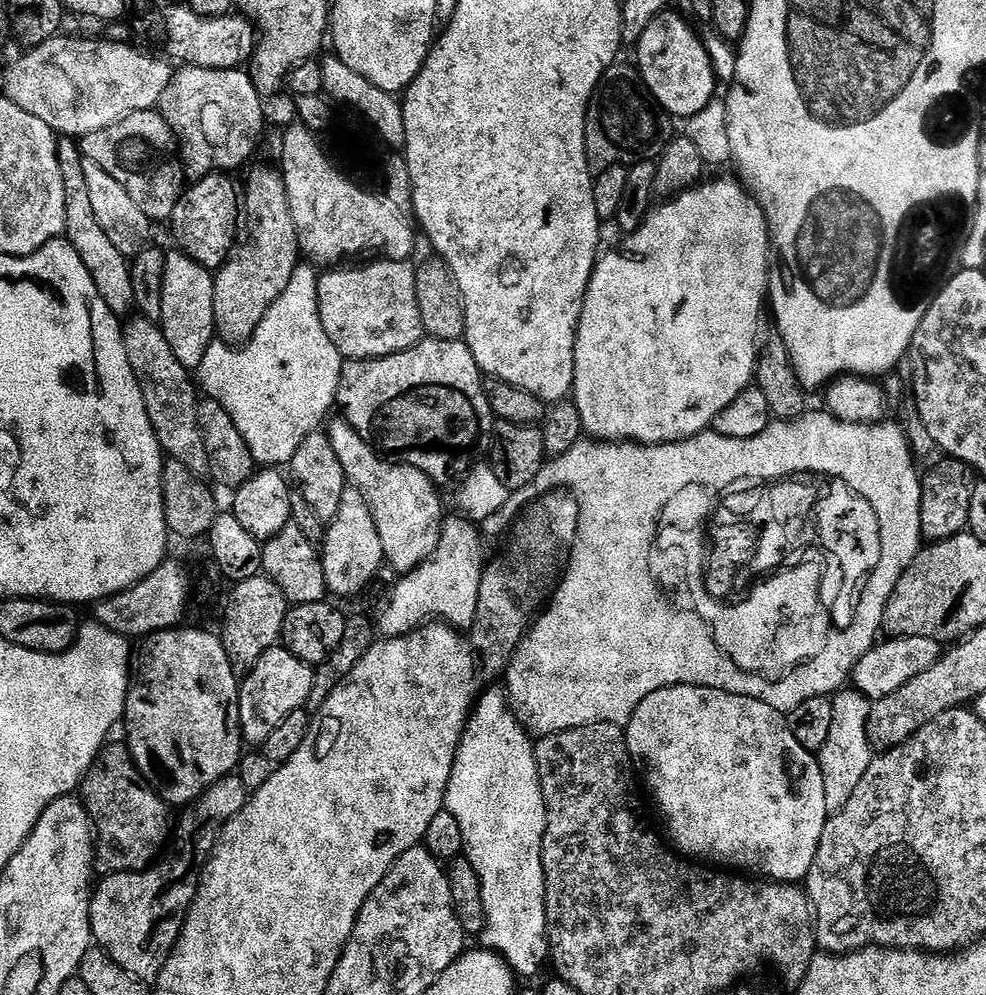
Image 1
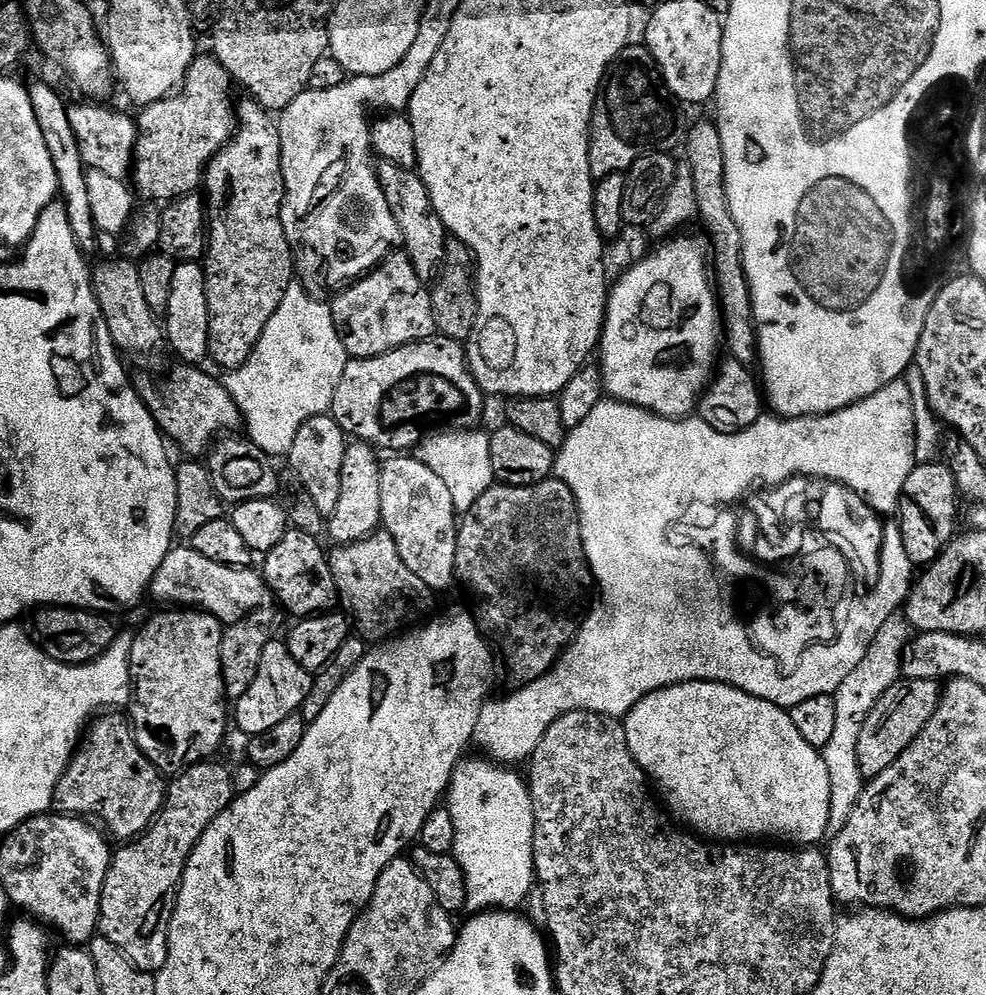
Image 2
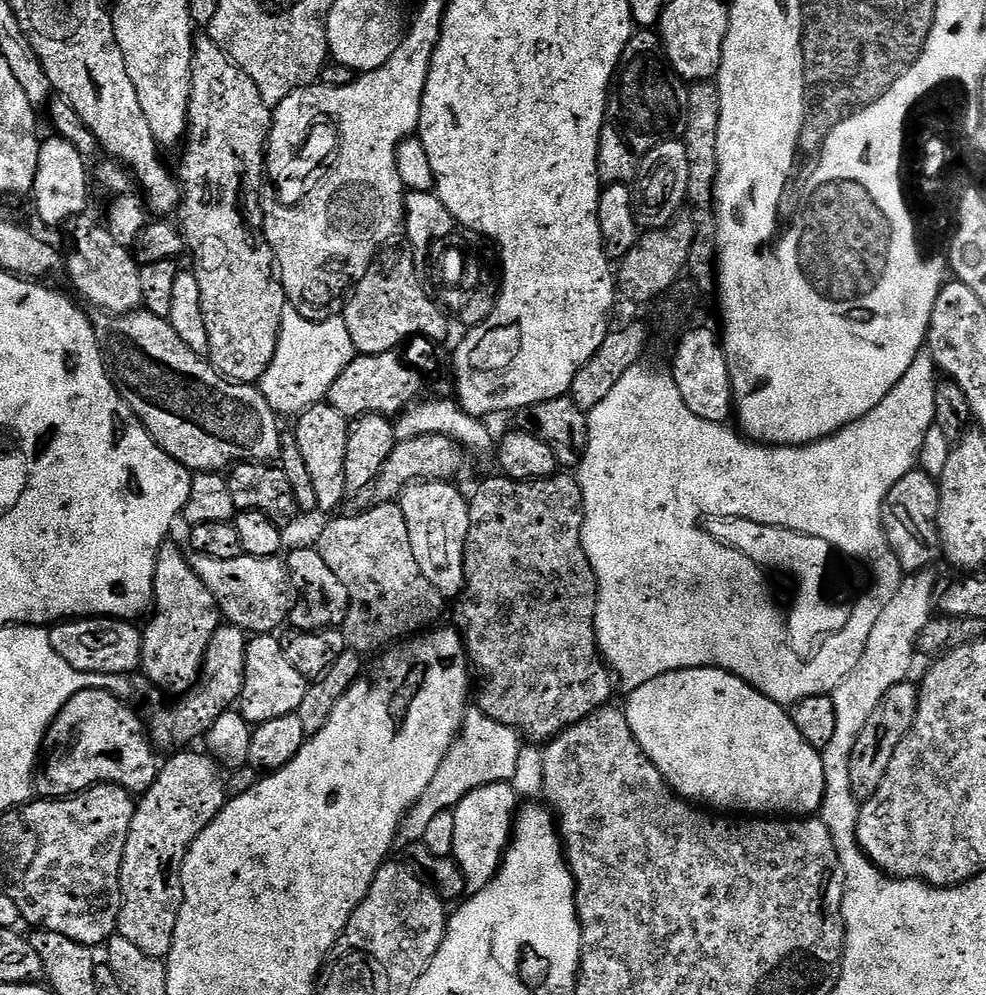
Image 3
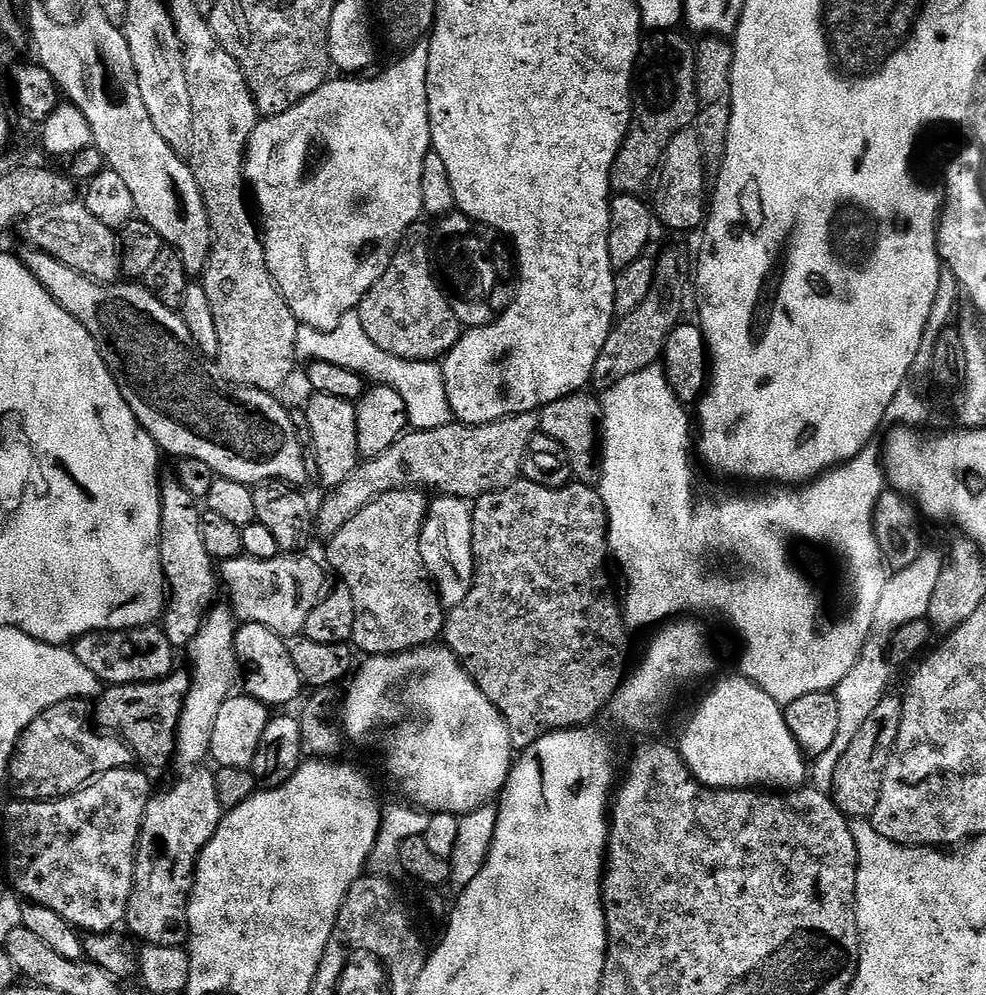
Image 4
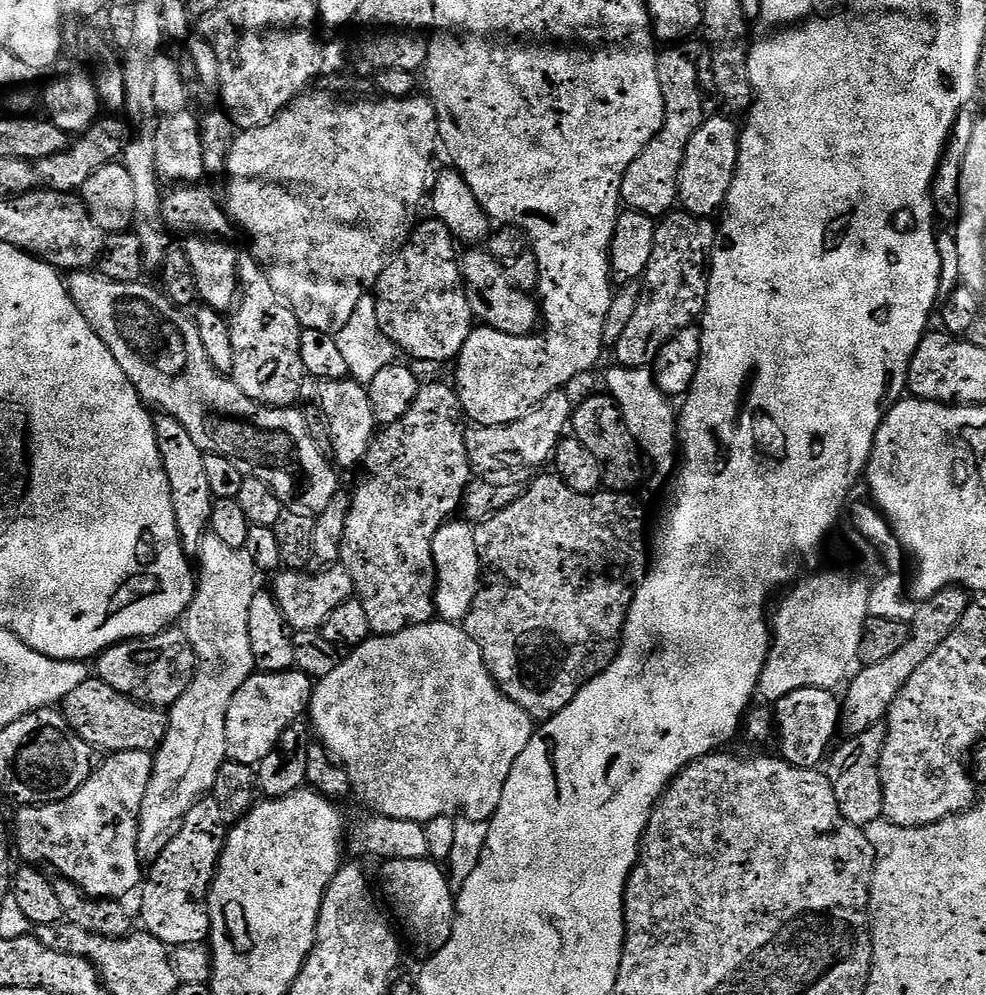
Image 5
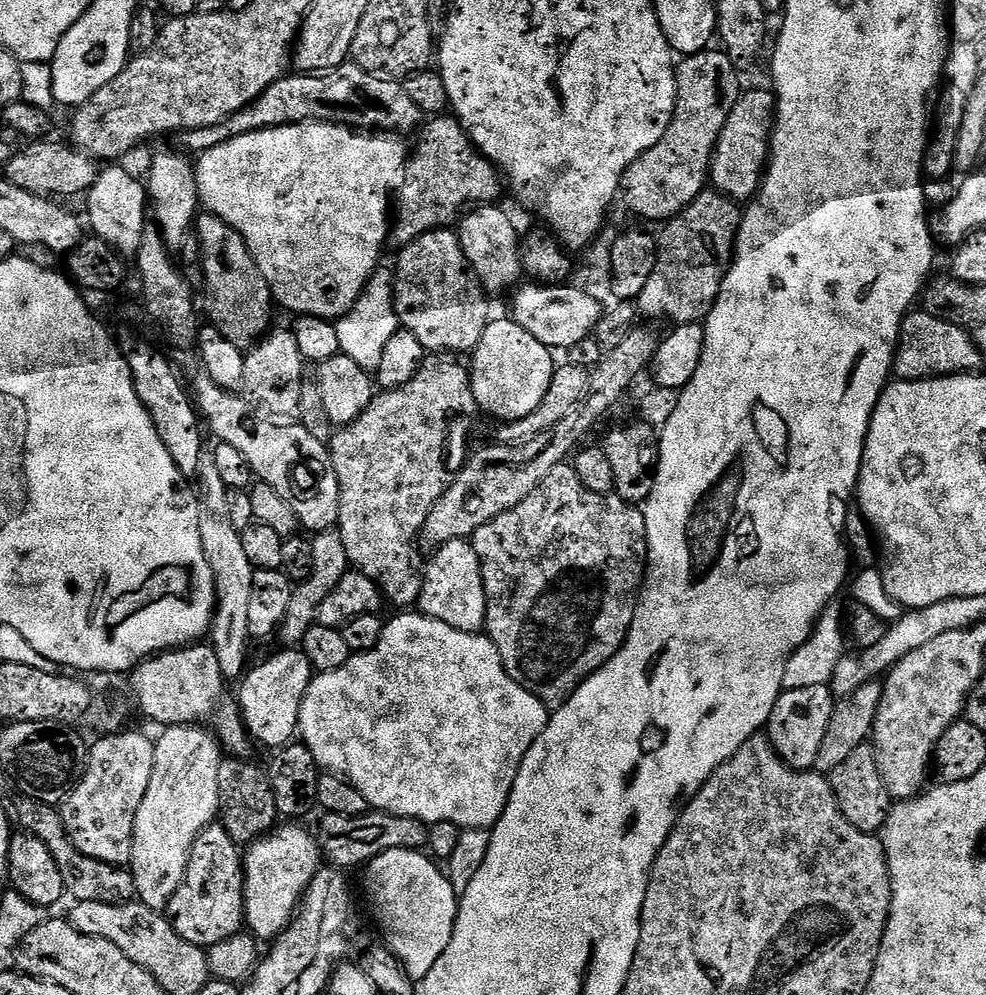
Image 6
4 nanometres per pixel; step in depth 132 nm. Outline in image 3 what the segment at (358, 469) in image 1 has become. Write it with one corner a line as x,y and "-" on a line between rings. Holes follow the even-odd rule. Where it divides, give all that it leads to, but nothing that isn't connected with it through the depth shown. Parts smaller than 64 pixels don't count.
426,480
409,484
398,497
402,514
406,518
406,526
410,530
410,546
414,546
414,558
418,558
418,566
426,578
446,598
459,597
464,591
464,547
470,530
470,510
468,509
469,497
463,496
456,489
457,485
442,480

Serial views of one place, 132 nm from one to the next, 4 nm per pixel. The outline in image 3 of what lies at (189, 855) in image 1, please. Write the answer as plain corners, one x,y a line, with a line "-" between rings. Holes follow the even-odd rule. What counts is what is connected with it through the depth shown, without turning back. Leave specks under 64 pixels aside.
180,750
168,761
159,765
156,781
150,790
139,797
136,813
130,822
130,834
126,838
126,850
122,854
120,871
120,917
116,920
118,935
126,942
134,942
138,950
151,956
167,958
174,942
174,926
178,922
180,907
184,901
180,871
188,848
214,822
214,818
226,803
226,780
220,764
203,751

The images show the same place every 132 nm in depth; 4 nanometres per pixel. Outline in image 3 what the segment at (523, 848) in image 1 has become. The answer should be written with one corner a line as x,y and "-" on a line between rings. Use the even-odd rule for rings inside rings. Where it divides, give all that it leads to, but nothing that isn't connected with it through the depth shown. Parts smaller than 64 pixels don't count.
511,783
482,786
462,798
454,809
454,850
452,856
464,875
465,893
482,890
496,877
508,841
512,838
518,811
516,792

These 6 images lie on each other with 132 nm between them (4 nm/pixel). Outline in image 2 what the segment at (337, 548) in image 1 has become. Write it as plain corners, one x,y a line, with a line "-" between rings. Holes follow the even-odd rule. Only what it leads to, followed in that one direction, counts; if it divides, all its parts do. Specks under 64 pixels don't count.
363,442
349,443
346,450
346,458
342,458
342,487
338,493
338,507
334,509
334,514
327,517
328,536
333,541
333,545
353,544
362,538
371,536
382,524
382,486
380,485
380,466
382,463
377,449
371,444

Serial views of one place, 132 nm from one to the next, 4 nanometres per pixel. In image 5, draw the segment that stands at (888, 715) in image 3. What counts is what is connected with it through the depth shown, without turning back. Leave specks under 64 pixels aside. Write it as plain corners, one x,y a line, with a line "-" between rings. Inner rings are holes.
883,723
878,726
870,726
870,730
866,730
866,734
847,737
843,741
845,744
840,749
837,747
831,753
826,764
826,775
834,790
834,798
838,798
838,810
842,814
842,818
846,818
846,822
859,828
867,829
868,825
881,819
884,814
880,759
887,733
887,723

